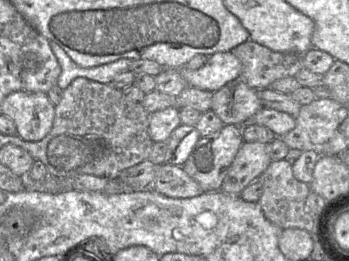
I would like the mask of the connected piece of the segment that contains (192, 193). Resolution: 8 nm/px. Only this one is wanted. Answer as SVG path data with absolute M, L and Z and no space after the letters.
M161 165L151 189L171 198L193 198L204 193L200 184L182 166Z

